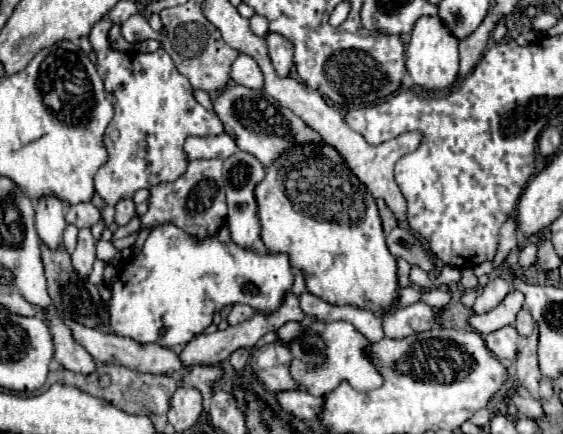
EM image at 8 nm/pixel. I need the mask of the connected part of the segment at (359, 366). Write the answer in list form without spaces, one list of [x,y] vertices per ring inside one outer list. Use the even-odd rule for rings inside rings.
[[[316,322],[310,326],[310,330],[324,338],[326,362],[324,362],[324,366],[314,368],[310,364],[294,360],[290,364],[290,370],[292,370],[292,376],[296,378],[296,382],[300,386],[304,386],[312,396],[326,396],[326,392],[332,392],[334,388],[338,388],[340,382],[348,382],[356,390],[372,390],[374,380],[382,380],[382,376],[378,376],[378,370],[374,368],[374,364],[370,364],[370,358],[366,356],[366,344],[370,344],[370,340],[364,334],[360,334],[352,324],[348,324],[348,322],[332,322],[332,324]]]

